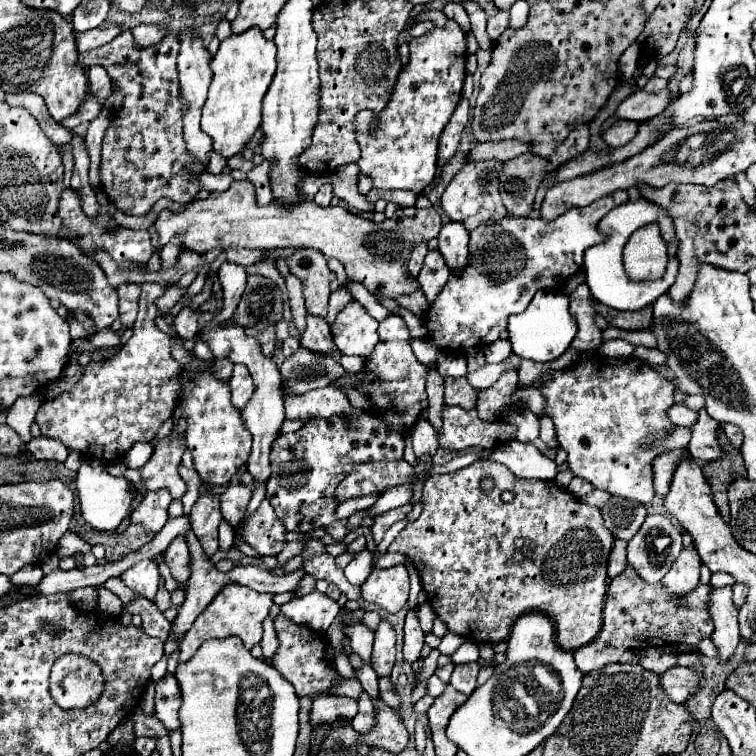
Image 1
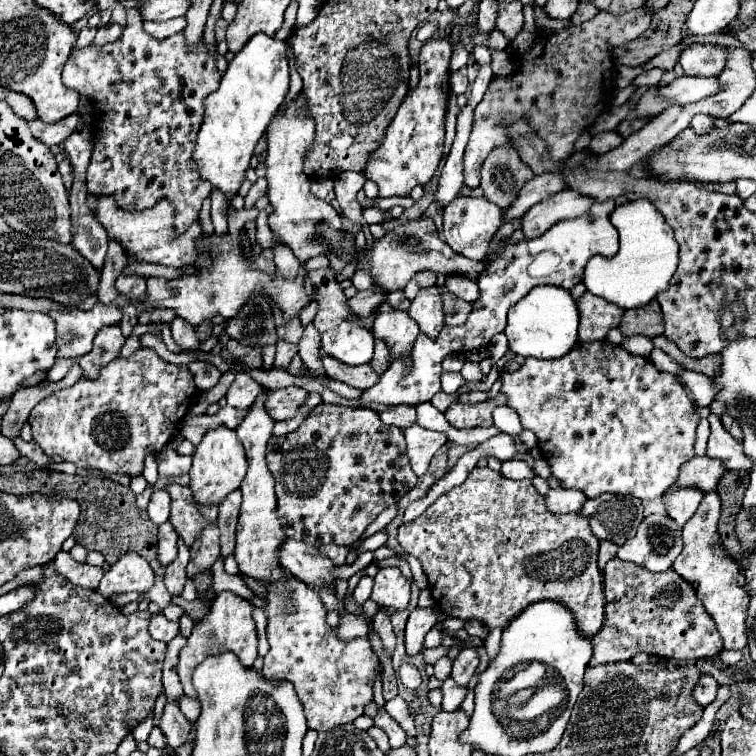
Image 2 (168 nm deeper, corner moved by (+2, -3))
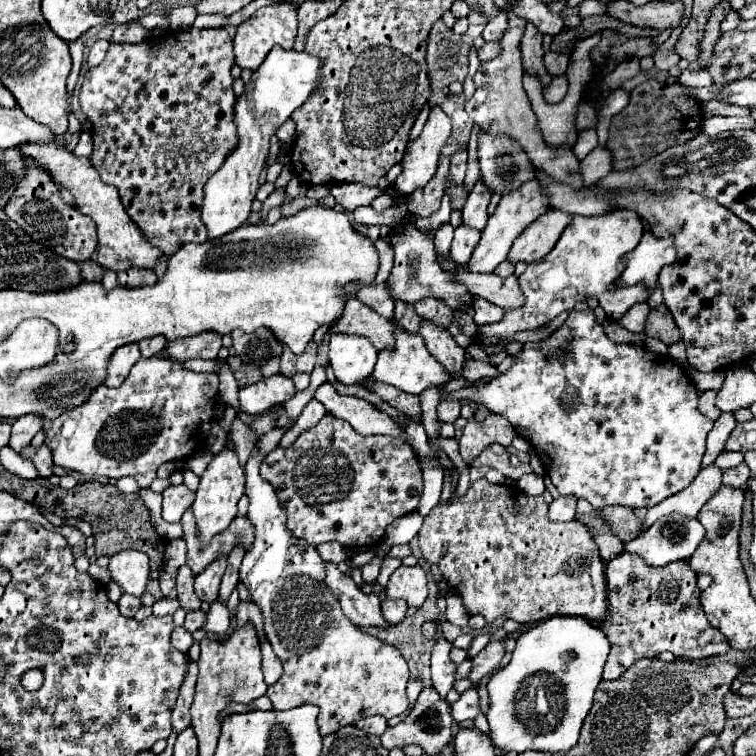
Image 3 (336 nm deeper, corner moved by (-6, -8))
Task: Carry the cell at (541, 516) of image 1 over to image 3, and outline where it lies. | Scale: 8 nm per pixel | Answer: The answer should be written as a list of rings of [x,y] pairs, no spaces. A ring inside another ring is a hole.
[[[478,479],[468,489],[468,495],[440,503],[428,513],[418,533],[420,549],[428,563],[440,565],[452,591],[462,595],[468,613],[484,615],[490,623],[506,613],[510,619],[528,625],[554,615],[604,619],[608,615],[604,563],[592,535],[580,521],[552,523],[546,513],[548,505],[544,497],[532,497],[516,491],[516,487],[492,485],[486,479]]]

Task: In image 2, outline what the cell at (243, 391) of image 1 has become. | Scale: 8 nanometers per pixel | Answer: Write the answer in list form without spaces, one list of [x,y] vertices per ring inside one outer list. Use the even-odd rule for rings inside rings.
[[[238,372],[232,386],[226,392],[226,400],[230,406],[238,410],[246,410],[252,406],[254,398],[260,394],[262,386],[248,374],[248,372]]]

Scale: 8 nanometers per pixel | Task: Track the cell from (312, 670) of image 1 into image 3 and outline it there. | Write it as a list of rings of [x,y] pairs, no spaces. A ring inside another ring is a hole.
[[[254,449],[246,465],[246,495],[250,497],[248,519],[254,523],[256,541],[242,559],[240,581],[248,587],[252,603],[260,607],[264,619],[264,633],[284,667],[282,677],[268,687],[266,695],[270,697],[276,711],[294,709],[304,703],[316,705],[320,709],[318,725],[322,737],[336,733],[344,725],[354,725],[362,717],[382,715],[386,719],[392,719],[396,715],[402,715],[408,709],[406,683],[410,679],[410,671],[404,657],[394,645],[388,645],[364,633],[360,627],[350,623],[350,619],[346,619],[340,609],[338,597],[334,597],[334,593],[326,589],[326,563],[318,555],[316,547],[310,547],[306,541],[296,539],[286,527],[286,513],[276,497],[274,487],[260,477],[258,469],[262,461],[264,459]]]

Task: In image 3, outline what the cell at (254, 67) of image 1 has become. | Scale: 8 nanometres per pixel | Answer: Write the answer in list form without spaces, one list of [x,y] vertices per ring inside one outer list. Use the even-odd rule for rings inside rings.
[[[274,47],[266,61],[252,73],[246,91],[236,101],[234,121],[238,125],[238,145],[226,157],[224,165],[208,179],[204,187],[204,203],[202,203],[202,223],[206,225],[208,239],[218,239],[240,225],[246,223],[252,201],[258,191],[258,175],[264,167],[264,159],[270,147],[270,137],[276,129],[298,109],[306,99],[320,87],[320,71],[322,63],[316,55],[286,51],[282,47]]]

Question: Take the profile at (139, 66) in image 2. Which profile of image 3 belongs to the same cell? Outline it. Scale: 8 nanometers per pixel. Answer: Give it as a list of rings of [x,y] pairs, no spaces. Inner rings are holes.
[[[224,27],[220,29],[180,29],[180,31],[170,31],[164,39],[156,41],[144,41],[140,45],[124,45],[124,43],[112,43],[106,59],[98,65],[92,67],[82,83],[80,89],[80,107],[86,113],[86,117],[92,121],[92,139],[94,139],[94,153],[92,153],[92,163],[98,169],[102,181],[114,185],[120,191],[120,199],[124,209],[128,211],[130,219],[140,227],[142,235],[158,249],[162,249],[164,255],[174,255],[182,245],[186,243],[204,243],[208,239],[206,227],[200,221],[200,207],[202,207],[202,189],[210,175],[218,171],[222,165],[222,159],[226,159],[228,151],[234,149],[234,143],[238,143],[238,131],[234,127],[234,103],[236,95],[232,91],[232,75],[230,69],[234,65],[234,51],[232,51],[232,37]]]

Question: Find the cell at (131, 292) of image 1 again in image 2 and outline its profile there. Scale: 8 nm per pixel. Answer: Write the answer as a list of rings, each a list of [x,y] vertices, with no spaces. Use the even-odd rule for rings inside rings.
[[[120,274],[118,280],[116,280],[116,288],[122,296],[126,296],[128,300],[138,300],[144,296],[146,292],[146,278],[142,276],[126,276],[126,274]]]

